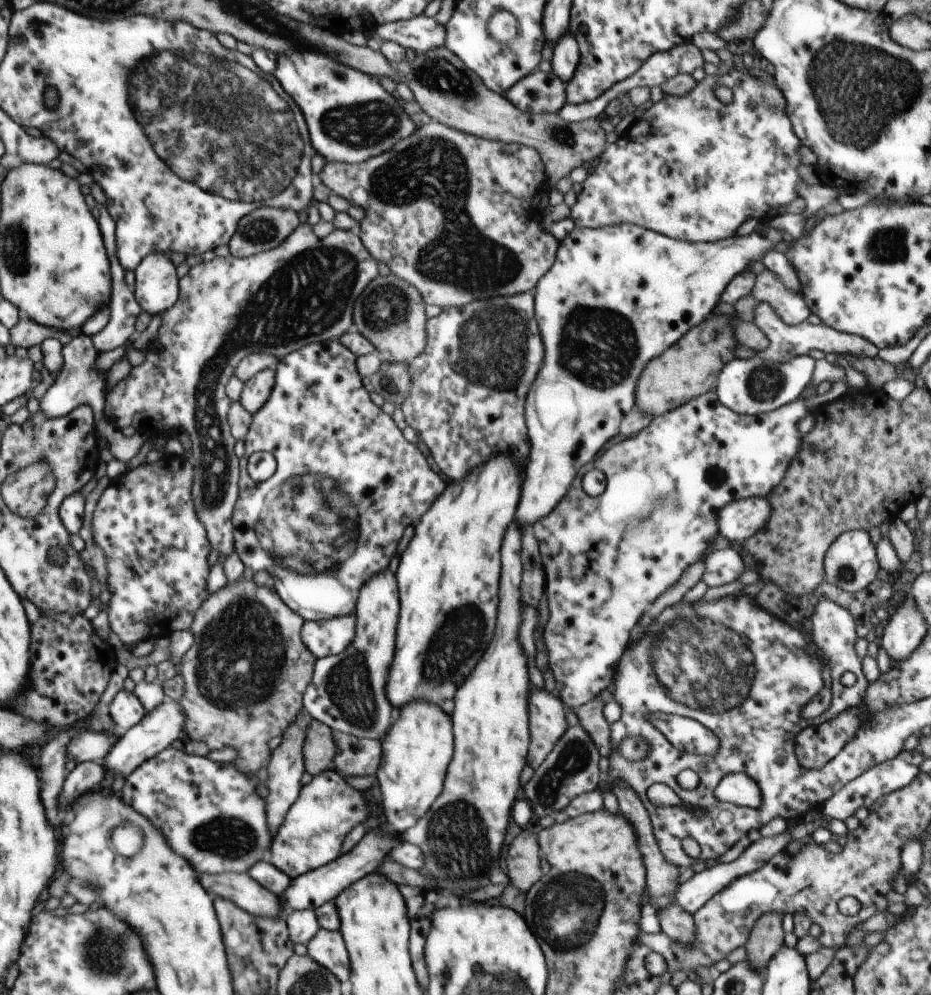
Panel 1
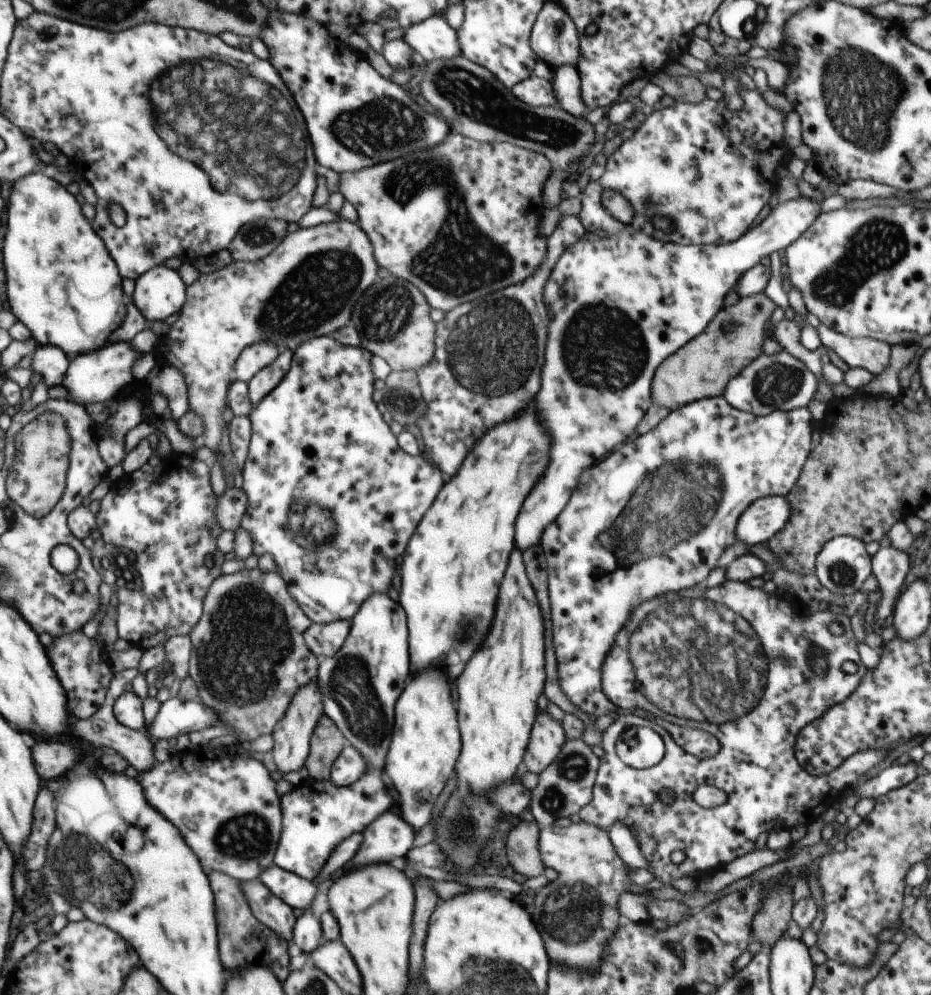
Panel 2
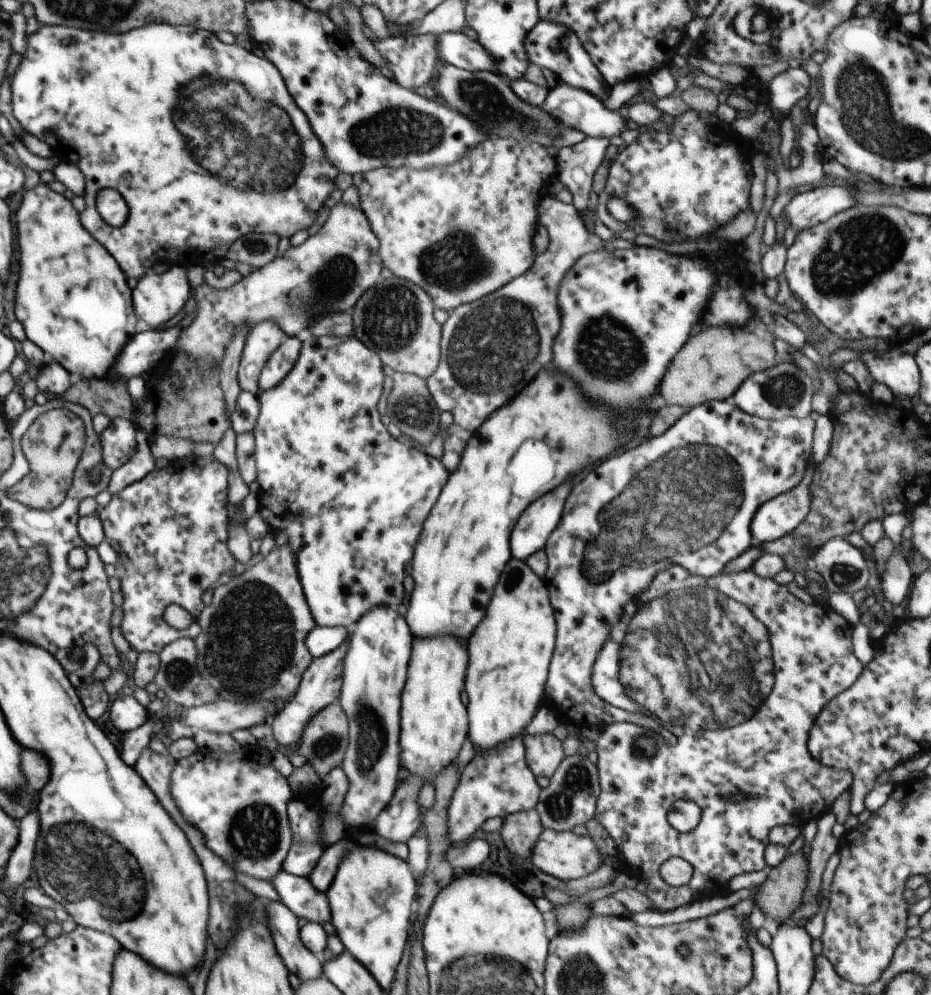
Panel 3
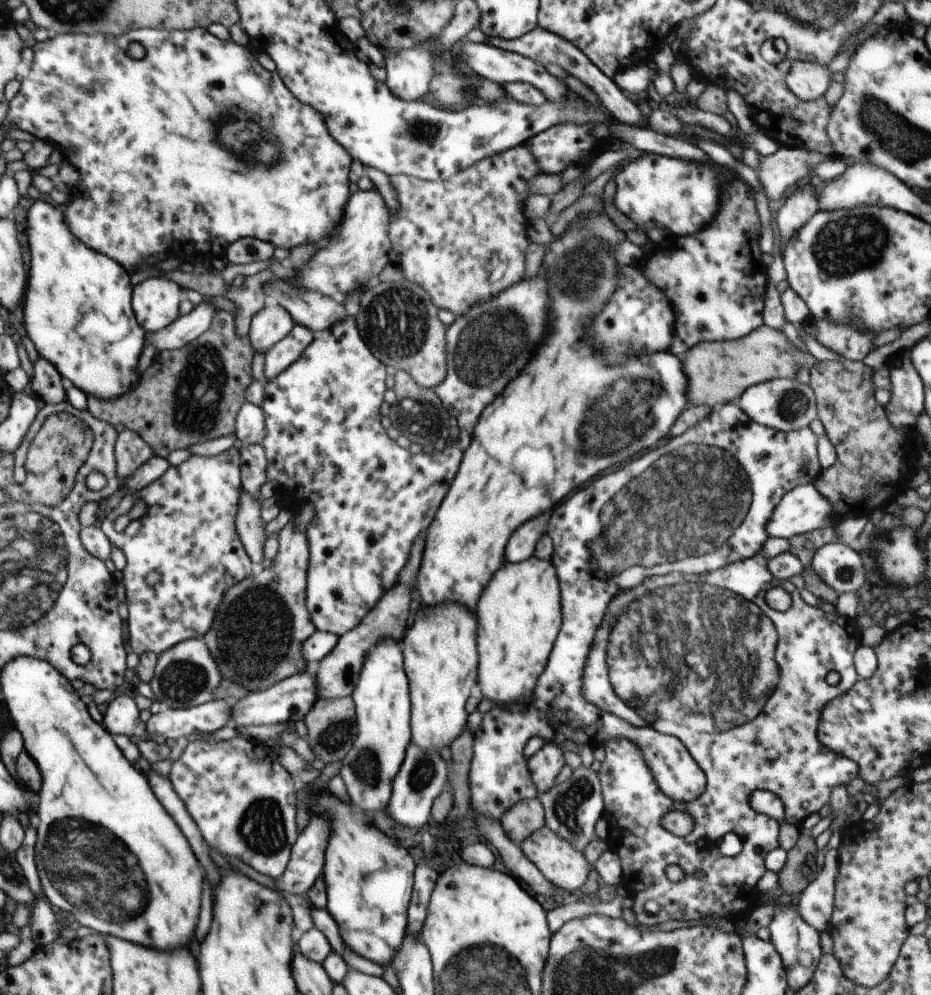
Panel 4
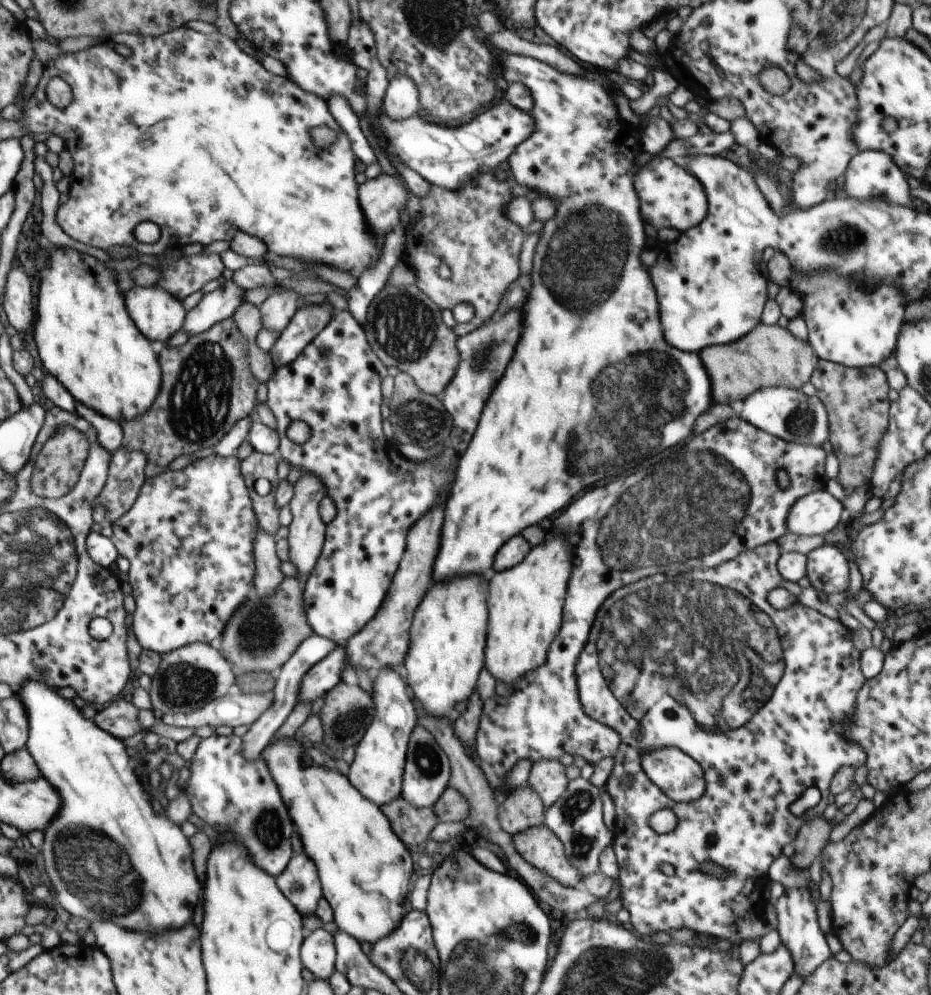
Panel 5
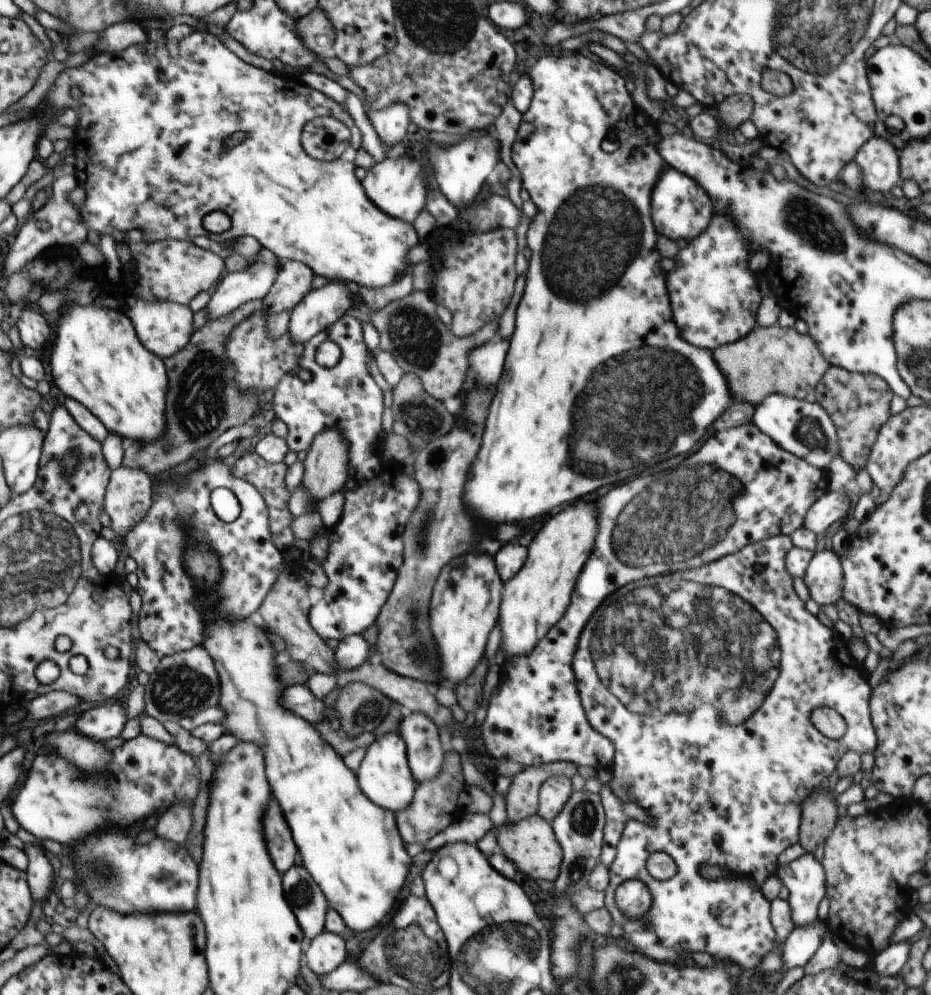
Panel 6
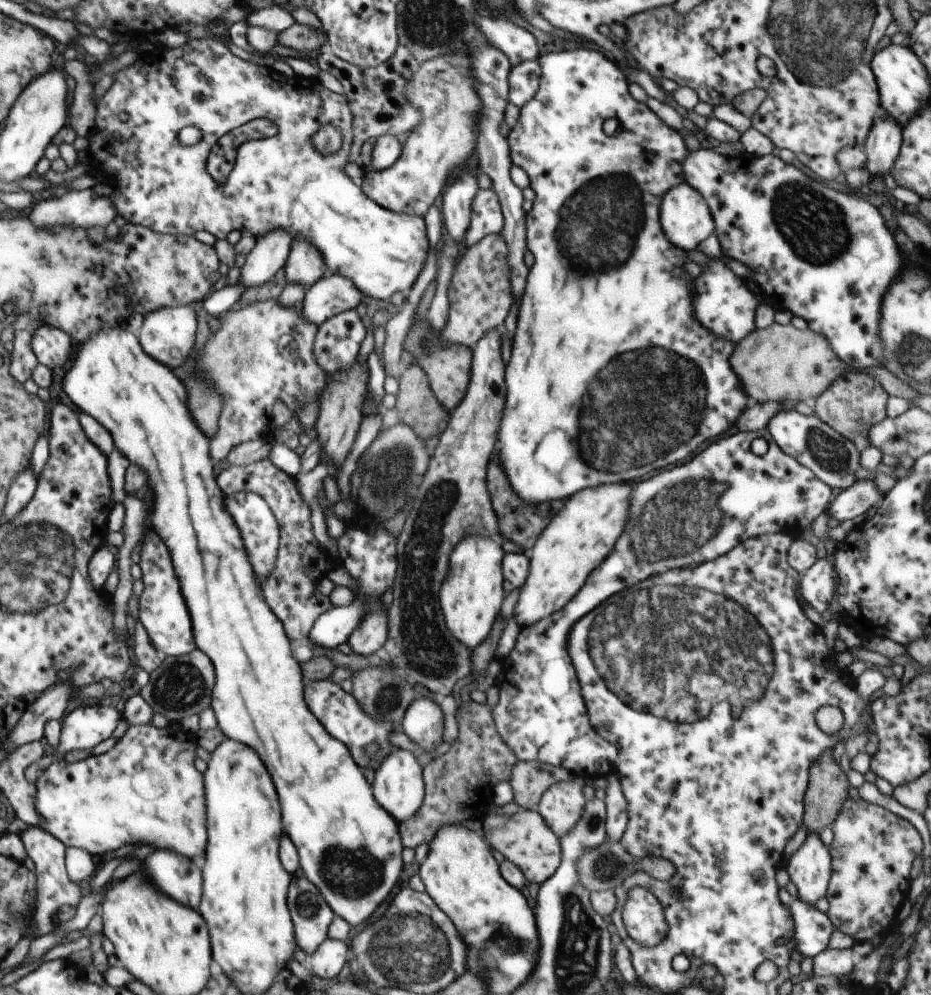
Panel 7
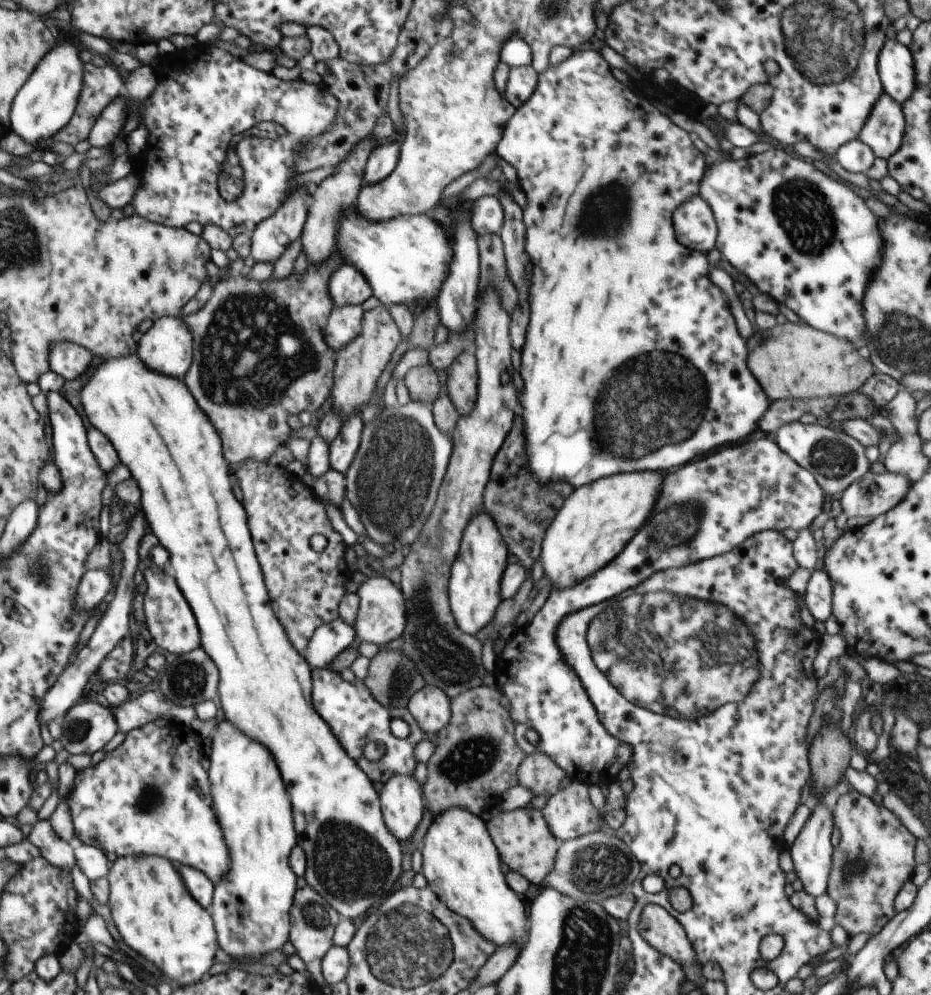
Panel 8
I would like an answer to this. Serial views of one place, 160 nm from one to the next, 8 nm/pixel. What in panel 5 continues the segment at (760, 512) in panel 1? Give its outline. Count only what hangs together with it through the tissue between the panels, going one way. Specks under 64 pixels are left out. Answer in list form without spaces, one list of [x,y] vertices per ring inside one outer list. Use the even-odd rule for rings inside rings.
[[[826,489],[799,498],[790,509],[787,530],[799,535],[820,535],[830,532],[839,522],[845,506]]]

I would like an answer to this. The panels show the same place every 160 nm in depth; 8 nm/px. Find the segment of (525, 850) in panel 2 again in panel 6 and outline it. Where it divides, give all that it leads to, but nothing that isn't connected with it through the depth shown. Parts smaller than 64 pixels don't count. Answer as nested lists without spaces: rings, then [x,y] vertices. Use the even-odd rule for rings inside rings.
[[[558,762],[550,766],[534,765],[518,771],[511,778],[508,792],[504,795],[508,822],[517,823],[519,820],[537,814],[540,790],[545,780],[558,774],[571,779],[576,773],[577,766],[566,762]]]

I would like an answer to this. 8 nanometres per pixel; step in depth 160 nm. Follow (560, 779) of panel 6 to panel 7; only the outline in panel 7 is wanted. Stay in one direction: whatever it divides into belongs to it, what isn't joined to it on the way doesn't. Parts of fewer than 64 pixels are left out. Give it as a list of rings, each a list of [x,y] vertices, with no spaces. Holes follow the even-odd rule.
[[[583,776],[557,782],[543,794],[539,802],[539,813],[560,839],[569,835],[581,819],[587,803],[582,793],[585,785]]]

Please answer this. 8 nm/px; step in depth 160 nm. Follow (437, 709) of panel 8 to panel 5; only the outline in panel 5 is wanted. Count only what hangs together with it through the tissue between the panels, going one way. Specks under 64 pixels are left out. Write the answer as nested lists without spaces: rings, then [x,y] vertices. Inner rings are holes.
[[[417,724],[411,732],[407,748],[407,761],[402,779],[401,796],[417,807],[432,807],[449,788],[451,764],[437,740],[422,725]]]

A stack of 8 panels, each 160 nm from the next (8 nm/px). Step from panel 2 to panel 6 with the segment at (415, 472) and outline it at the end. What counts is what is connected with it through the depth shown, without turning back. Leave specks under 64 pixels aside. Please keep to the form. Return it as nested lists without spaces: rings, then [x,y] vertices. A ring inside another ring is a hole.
[[[345,313],[328,329],[320,331],[303,345],[305,349],[299,365],[311,374],[310,379],[305,381],[295,373],[283,376],[274,388],[272,404],[276,418],[287,426],[289,433],[285,440],[289,450],[297,453],[300,450],[307,451],[313,438],[330,427],[336,427],[349,444],[349,473],[342,490],[345,498],[343,515],[330,522],[326,547],[329,553],[322,563],[328,585],[324,588],[322,600],[311,606],[308,615],[310,626],[321,639],[341,641],[346,637],[364,633],[366,628],[377,620],[386,599],[392,592],[397,572],[403,565],[403,532],[409,516],[417,507],[421,492],[416,479],[413,476],[409,478],[402,472],[401,463],[396,462],[394,458],[385,458],[380,448],[372,448],[376,436],[382,434],[384,401],[383,390],[378,387],[368,371],[368,361],[373,356],[366,346],[361,322]],[[326,339],[334,341],[341,350],[340,362],[331,369],[318,366],[314,360],[318,344]]]

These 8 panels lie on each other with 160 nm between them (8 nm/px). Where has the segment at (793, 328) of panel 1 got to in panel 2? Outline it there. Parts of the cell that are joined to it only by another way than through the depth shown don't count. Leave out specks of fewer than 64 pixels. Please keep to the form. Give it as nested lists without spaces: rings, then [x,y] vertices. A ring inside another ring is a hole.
[[[820,323],[819,339],[823,348],[832,348],[849,367],[865,368],[874,377],[888,366],[891,346],[887,342],[870,337],[850,338]]]

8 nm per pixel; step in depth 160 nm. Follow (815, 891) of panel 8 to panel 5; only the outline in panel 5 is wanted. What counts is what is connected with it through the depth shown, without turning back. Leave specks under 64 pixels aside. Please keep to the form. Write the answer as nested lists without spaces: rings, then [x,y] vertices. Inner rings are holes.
[[[780,855],[770,865],[768,869],[770,882],[780,882],[784,886],[783,895],[776,900],[775,904],[778,918],[778,932],[782,944],[788,947],[791,952],[795,971],[804,978],[815,968],[818,968],[825,960],[835,956],[840,962],[849,963],[853,960],[852,955],[847,950],[840,950],[835,955],[832,954],[826,943],[825,933],[819,925],[817,913],[817,894],[809,889],[808,882],[810,876],[806,870],[795,867],[787,855]]]

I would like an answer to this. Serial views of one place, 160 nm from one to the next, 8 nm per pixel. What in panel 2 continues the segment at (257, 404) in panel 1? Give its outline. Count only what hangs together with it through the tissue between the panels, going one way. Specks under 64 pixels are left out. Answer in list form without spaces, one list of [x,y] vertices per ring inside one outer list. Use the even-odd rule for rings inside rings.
[[[290,349],[280,350],[278,358],[272,364],[265,366],[247,382],[249,397],[254,406],[278,386],[291,367],[293,354]]]

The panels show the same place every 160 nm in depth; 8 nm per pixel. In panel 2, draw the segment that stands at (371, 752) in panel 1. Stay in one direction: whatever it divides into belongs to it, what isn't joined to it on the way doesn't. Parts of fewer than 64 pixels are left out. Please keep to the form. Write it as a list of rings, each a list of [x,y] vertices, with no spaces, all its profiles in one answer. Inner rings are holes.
[[[346,744],[333,764],[329,780],[336,786],[348,786],[365,773],[365,768],[366,763],[359,752],[352,745]]]

